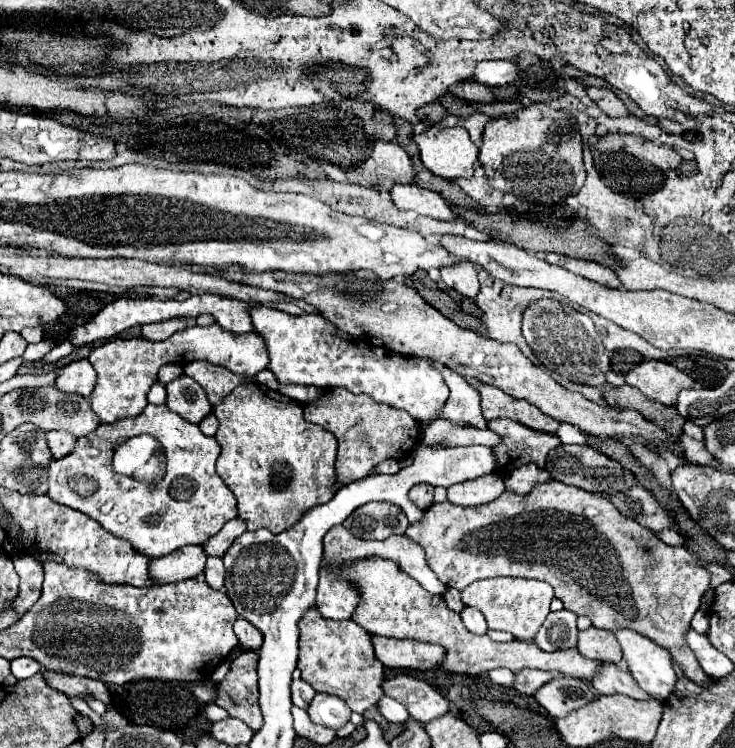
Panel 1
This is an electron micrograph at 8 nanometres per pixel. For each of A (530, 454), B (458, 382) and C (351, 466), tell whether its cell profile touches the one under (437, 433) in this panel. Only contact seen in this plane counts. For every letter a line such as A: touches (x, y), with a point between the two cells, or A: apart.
A: touches (497, 434)
B: touches (447, 420)
C: touches (420, 436)

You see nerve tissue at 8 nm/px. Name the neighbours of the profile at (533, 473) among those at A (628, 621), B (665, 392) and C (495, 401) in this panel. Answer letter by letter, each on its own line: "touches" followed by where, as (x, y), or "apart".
A: touches (529, 491)
B: apart
C: apart

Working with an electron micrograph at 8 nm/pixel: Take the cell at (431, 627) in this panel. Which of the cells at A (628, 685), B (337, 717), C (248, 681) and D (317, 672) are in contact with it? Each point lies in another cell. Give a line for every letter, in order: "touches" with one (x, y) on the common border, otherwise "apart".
A: touches (596, 672)
B: apart
C: apart
D: touches (362, 626)

